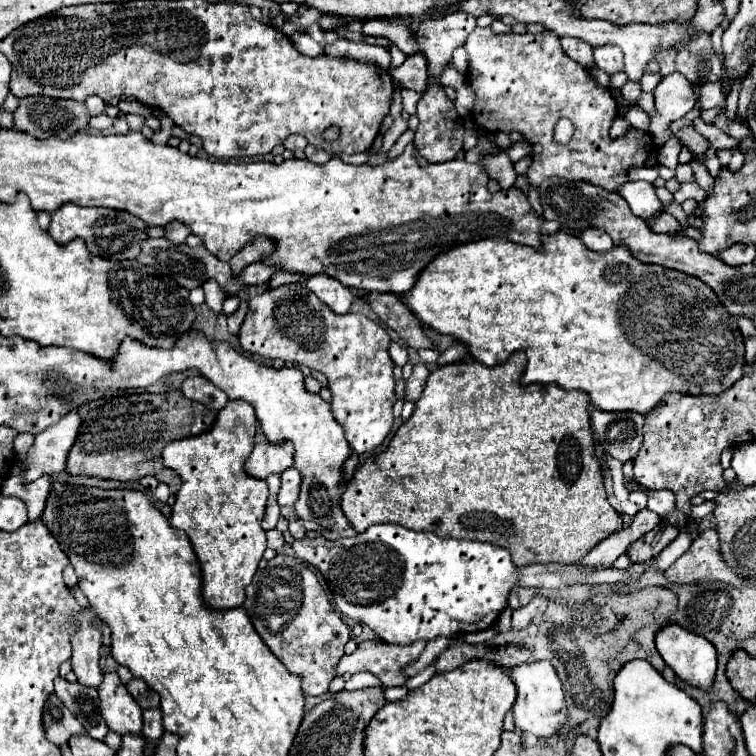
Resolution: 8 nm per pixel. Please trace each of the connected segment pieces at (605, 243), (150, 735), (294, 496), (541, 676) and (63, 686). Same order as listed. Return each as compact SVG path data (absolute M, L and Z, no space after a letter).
M596 228L584 230L580 238L582 238L584 246L594 250L594 252L606 252L606 250L610 250L614 246L612 238L608 238L608 234L604 234L604 230L596 230Z
M148 708L148 710L144 710L142 716L144 716L142 734L144 734L144 738L152 740L150 742L150 750L152 750L152 746L156 746L156 738L160 738L160 734L164 732L164 728L162 728L162 714L160 714L158 708Z
M288 468L282 472L282 486L280 486L280 494L278 494L278 504L280 506L294 506L294 502L298 500L300 494L300 484L302 484L302 476L296 468Z
M536 662L536 664L522 664L510 672L512 682L518 688L518 698L512 706L514 710L514 724L518 730L534 734L536 738L548 738L560 732L560 728L568 722L568 706L562 692L562 682L552 668L550 662Z
M58 676L54 680L54 694L78 718L78 722L92 738L102 740L106 736L108 726L100 714L100 700L96 688L84 686L80 682L68 682Z

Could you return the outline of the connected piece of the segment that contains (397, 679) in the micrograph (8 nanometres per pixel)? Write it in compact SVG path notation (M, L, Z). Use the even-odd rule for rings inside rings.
M416 640L408 646L392 646L386 642L360 642L352 654L344 654L342 660L336 664L336 676L342 674L358 674L358 672L372 672L382 680L384 686L404 686L408 676L404 668L418 660L424 652L426 642Z

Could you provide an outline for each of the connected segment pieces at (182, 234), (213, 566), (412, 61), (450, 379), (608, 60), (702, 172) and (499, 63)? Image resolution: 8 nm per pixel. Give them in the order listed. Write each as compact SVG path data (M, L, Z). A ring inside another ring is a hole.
M170 222L164 226L164 238L168 238L172 244L182 244L188 234L190 230L186 226L180 226L180 222Z
M228 400L228 404L218 412L216 424L212 430L206 430L198 436L188 436L176 442L170 442L164 452L162 460L164 466L176 470L182 478L182 488L176 494L176 502L172 506L170 524L180 528L188 534L194 552L198 556L202 568L202 596L210 608L228 610L238 608L244 602L244 588L250 584L258 562L266 550L266 534L260 526L264 518L264 506L268 498L266 480L256 480L244 470L244 462L254 448L254 434L256 434L256 414L254 408L244 400Z
M412 54L404 60L402 66L398 66L392 72L394 80L402 82L404 88L416 90L418 94L422 94L426 90L426 82L428 82L428 72L426 72L426 60L422 54Z
M522 350L514 352L504 364L498 366L484 366L478 360L466 360L466 362L454 362L436 366L426 382L426 388L416 402L416 408L412 416L396 430L390 444L384 452L380 452L376 458L366 458L356 474L352 476L352 482L348 482L344 494L342 494L342 512L348 518L350 526L356 532L366 532L374 524L400 524L414 532L432 532L442 538L464 538L464 540L480 540L480 542L492 542L496 546L502 546L510 552L512 562L516 566L526 564L574 564L580 562L600 540L610 536L612 532L622 528L622 516L610 506L604 490L604 474L600 460L596 456L594 448L594 434L590 424L590 398L586 392L580 390L560 390L558 386L550 384L528 384L524 386L520 382L520 376L526 368L526 354Z
M616 46L594 48L594 62L600 70L604 70L610 76L624 70L624 60L622 60L622 54L620 54L620 48L616 48Z
M694 154L694 156L692 156L692 160L688 162L688 166L692 168L696 182L698 182L706 192L710 192L710 190L712 190L712 184L714 184L714 178L710 176L710 172L708 172L706 164L704 164L702 160L698 160L698 156Z
M474 28L466 40L468 52L468 82L476 92L474 100L474 120L486 130L502 130L502 132L520 132L532 144L542 144L542 152L534 154L532 166L528 170L528 180L534 186L540 186L550 176L560 176L566 180L586 180L606 190L616 192L620 184L626 182L626 170L630 166L642 166L646 156L654 150L654 142L648 132L630 130L624 136L612 140L608 130L618 116L618 102L610 96L608 88L598 86L590 72L574 62L560 44L560 36L552 30L542 30L538 34L494 34L490 28ZM560 118L568 118L574 124L574 136L568 144L558 144L554 140L554 126Z

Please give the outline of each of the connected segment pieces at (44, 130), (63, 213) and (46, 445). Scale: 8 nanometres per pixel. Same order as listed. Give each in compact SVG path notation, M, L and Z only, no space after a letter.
M48 96L20 98L18 108L12 112L14 128L28 132L36 138L70 138L74 132L88 126L88 110L76 100L56 100Z
M66 202L58 210L52 212L48 234L58 244L66 244L74 238L82 238L90 254L94 256L102 256L108 260L130 260L140 254L140 246L146 236L146 228L148 224L140 222L140 218L128 212L118 212L112 208L82 208L72 202Z
M76 408L62 416L60 422L34 436L34 444L24 460L24 482L32 482L42 474L62 472L66 468L66 458L74 446L80 422L80 412Z

